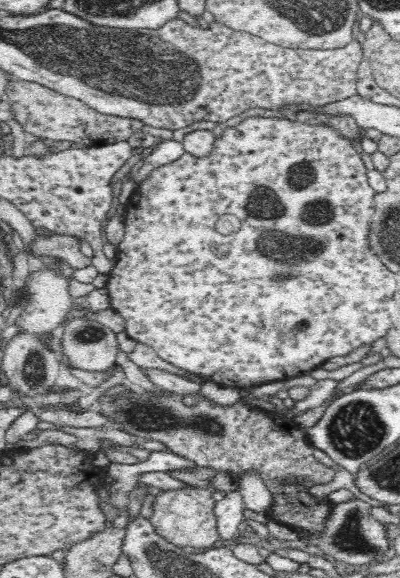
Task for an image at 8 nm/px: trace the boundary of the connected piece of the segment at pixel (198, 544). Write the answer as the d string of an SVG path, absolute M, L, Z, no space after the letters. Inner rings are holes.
M185 486L176 490L154 491L155 499L151 505L152 513L146 517L154 527L155 533L167 543L188 550L211 548L220 535L215 515L214 490Z

